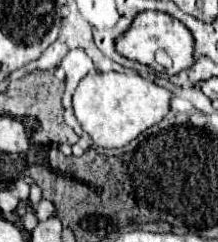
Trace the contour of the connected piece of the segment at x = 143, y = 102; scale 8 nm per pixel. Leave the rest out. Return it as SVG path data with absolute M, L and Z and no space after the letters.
M92 71L78 83L72 95L72 109L76 121L96 145L114 149L128 145L142 131L166 117L170 111L170 91L142 79L138 73Z

